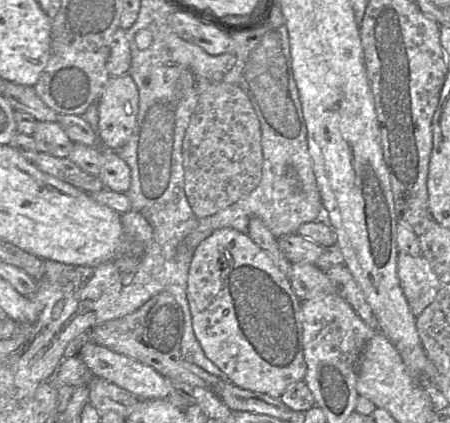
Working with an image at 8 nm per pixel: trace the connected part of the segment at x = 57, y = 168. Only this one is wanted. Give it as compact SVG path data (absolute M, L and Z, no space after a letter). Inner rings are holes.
M39 152L32 162L40 171L50 174L87 193L94 193L104 189L104 185L98 176L85 172L68 157L58 158Z

